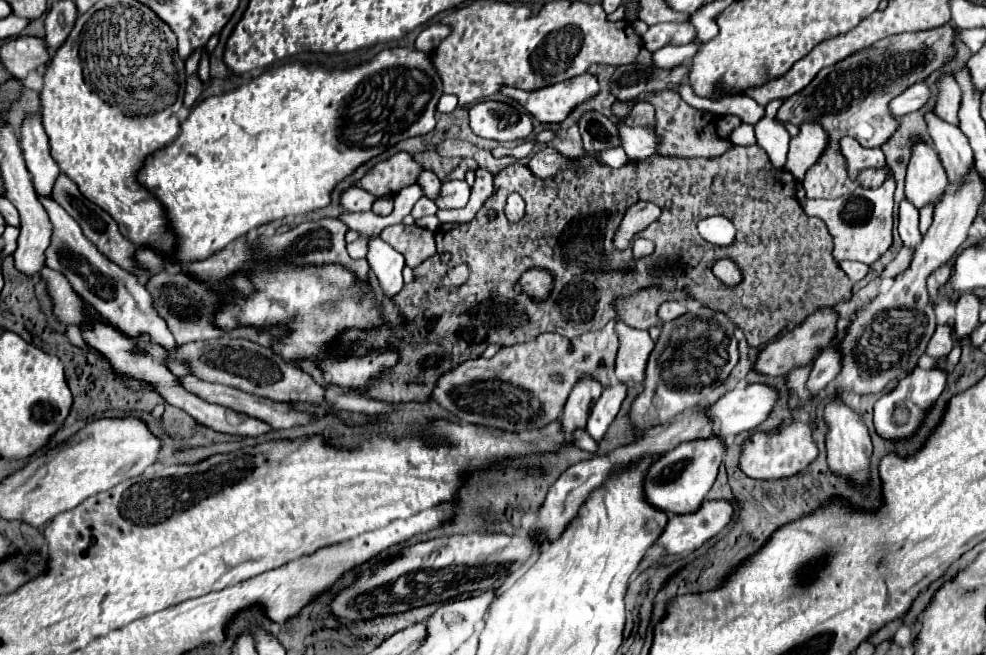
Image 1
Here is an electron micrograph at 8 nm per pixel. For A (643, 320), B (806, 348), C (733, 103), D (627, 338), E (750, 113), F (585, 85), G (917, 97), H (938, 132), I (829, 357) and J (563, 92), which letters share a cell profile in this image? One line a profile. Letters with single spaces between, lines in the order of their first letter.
A
B
C E
D
F J
G
H
I

